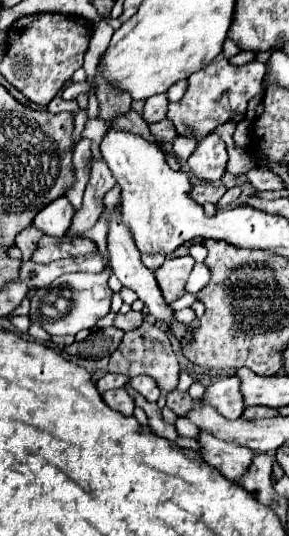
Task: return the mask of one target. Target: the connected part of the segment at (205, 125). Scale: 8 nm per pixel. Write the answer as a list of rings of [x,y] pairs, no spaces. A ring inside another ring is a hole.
[[[220,53],[200,71],[188,77],[188,91],[178,103],[170,103],[168,119],[174,123],[178,135],[194,137],[196,141],[204,139],[212,133],[218,125],[224,125],[232,115],[246,113],[246,105],[252,97],[262,93],[262,77],[266,73],[266,65],[254,61],[246,67],[234,67],[230,61]]]

